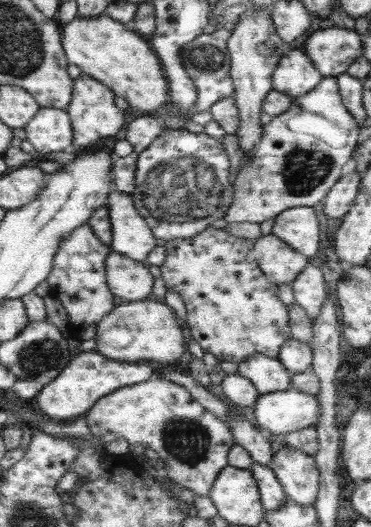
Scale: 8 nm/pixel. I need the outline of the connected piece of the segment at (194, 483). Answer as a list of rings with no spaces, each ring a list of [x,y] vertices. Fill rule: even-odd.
[[[154,375],[154,377],[158,377],[158,379],[149,378],[146,381],[142,381],[140,383],[126,385],[112,391],[112,393],[109,393],[108,395],[98,398],[92,404],[92,407],[90,407],[90,409],[82,415],[85,419],[86,425],[90,430],[90,433],[94,435],[94,437],[97,437],[97,439],[102,441],[105,445],[110,441],[114,441],[114,439],[122,438],[125,439],[128,444],[134,443],[134,445],[136,445],[136,443],[138,443],[138,445],[150,447],[150,449],[153,449],[156,452],[158,459],[162,461],[166,470],[166,477],[170,482],[176,483],[176,485],[190,490],[195,496],[208,497],[208,492],[210,492],[210,489],[212,489],[213,481],[216,479],[218,472],[227,464],[227,451],[233,446],[232,434],[229,432],[229,429],[226,427],[223,421],[220,421],[217,417],[214,417],[213,413],[206,411],[202,405],[200,405],[195,399],[192,399],[192,396],[181,385],[172,383],[172,381],[168,381],[167,379],[162,379],[157,375]]]

